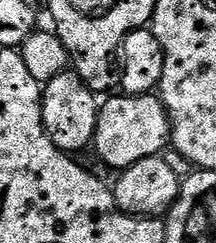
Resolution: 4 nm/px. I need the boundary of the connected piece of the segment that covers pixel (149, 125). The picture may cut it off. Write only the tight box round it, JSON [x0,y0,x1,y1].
[93,95,171,171]

